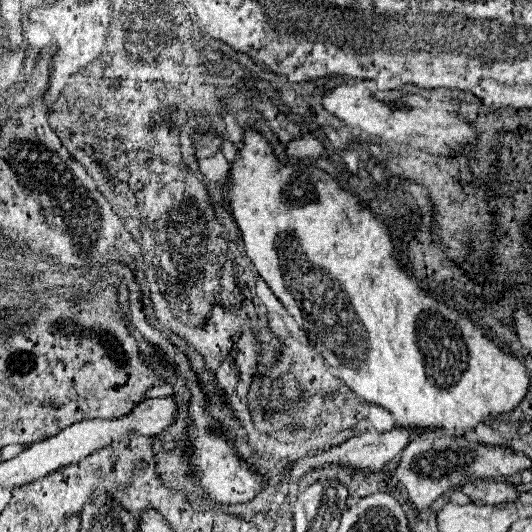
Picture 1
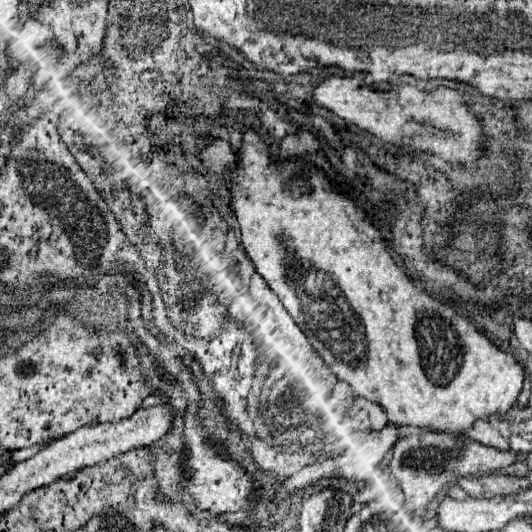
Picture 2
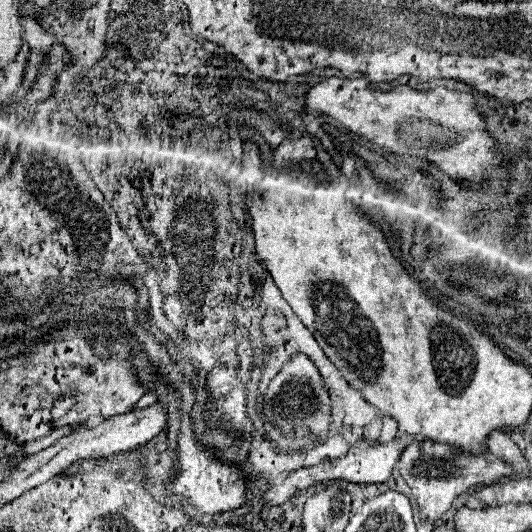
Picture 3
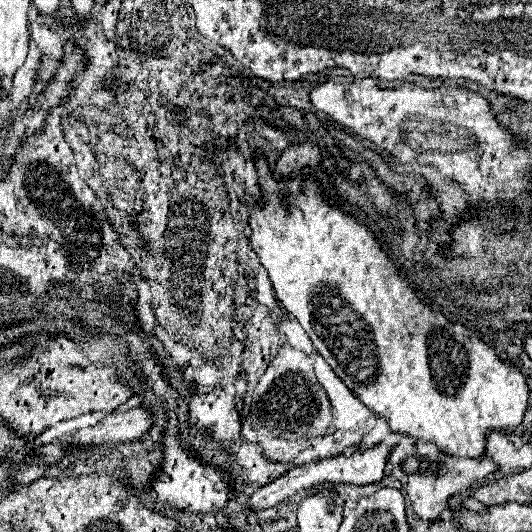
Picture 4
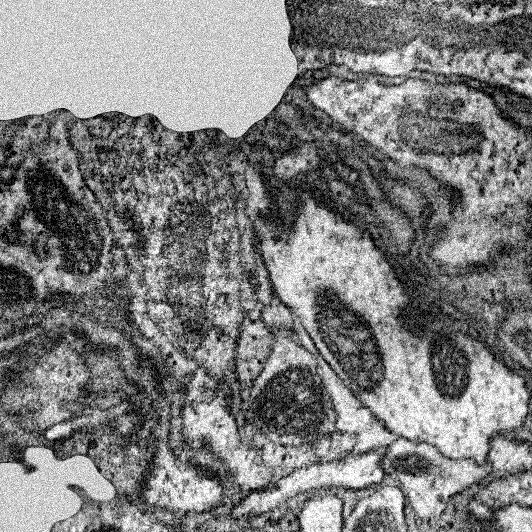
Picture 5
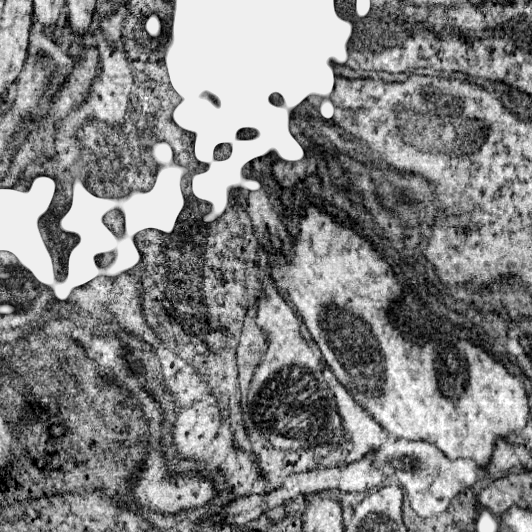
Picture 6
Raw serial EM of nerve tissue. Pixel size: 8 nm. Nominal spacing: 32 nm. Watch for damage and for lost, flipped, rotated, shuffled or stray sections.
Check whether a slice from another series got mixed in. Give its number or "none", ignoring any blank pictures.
none

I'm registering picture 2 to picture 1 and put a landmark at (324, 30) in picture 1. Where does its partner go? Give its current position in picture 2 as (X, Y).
(319, 24)

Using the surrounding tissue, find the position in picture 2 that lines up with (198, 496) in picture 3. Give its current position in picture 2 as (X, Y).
(196, 500)

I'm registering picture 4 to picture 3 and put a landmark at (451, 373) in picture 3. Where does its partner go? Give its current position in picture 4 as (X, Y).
(444, 371)

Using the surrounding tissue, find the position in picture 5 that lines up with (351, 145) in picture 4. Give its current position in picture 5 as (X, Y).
(351, 145)

